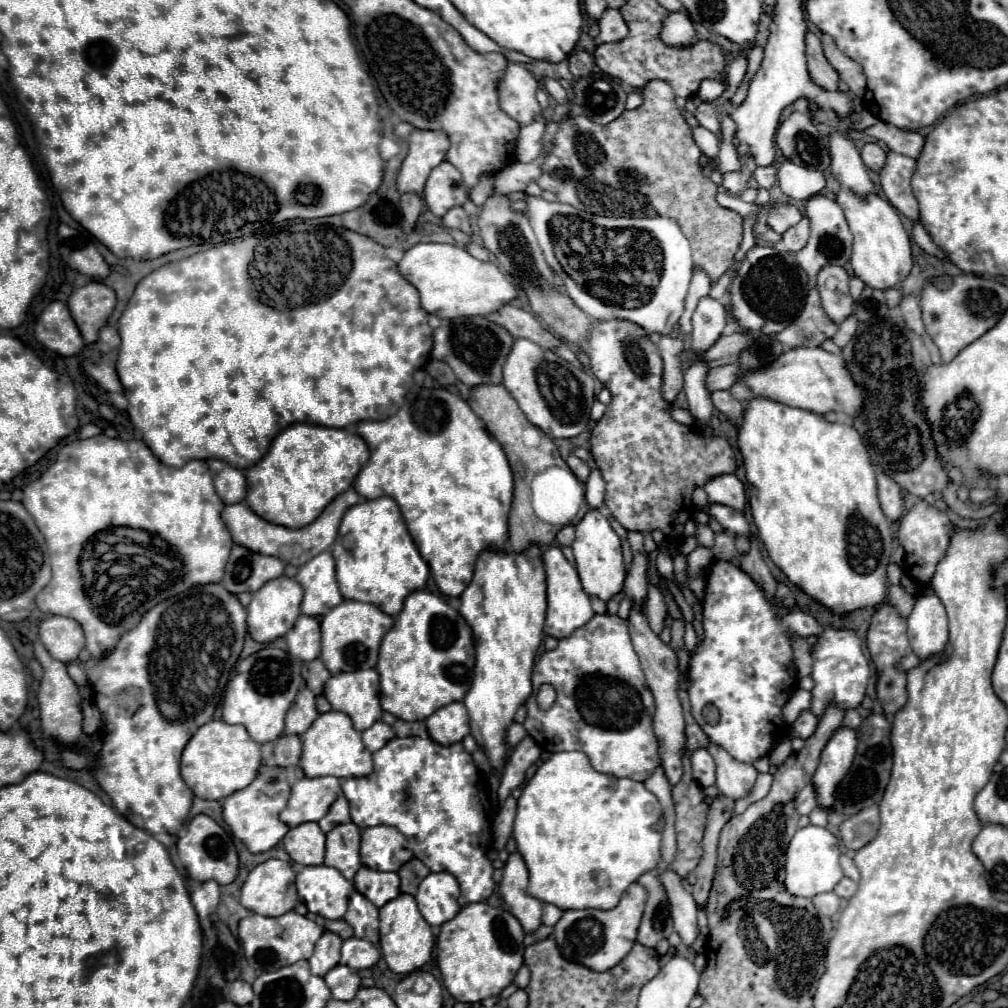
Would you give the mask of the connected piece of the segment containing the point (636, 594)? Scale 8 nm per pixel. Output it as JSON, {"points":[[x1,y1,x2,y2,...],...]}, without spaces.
{"points":[[629,533,627,541,631,545,633,551,633,561,631,561,631,569,627,573,623,591,627,597,633,599,633,603,637,607,645,607,645,597,647,597,647,567,649,567,649,559,647,553,643,549,643,535,641,533]]}

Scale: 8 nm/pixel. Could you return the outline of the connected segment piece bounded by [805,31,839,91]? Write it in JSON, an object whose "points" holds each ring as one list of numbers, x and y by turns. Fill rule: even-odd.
{"points":[[807,33,805,37,805,45,807,45,807,67,809,67,809,75,811,79,823,87,823,89,831,89,837,91,837,83,839,83,839,75,837,71,829,65,829,61,823,55,821,49,821,41,817,33]]}

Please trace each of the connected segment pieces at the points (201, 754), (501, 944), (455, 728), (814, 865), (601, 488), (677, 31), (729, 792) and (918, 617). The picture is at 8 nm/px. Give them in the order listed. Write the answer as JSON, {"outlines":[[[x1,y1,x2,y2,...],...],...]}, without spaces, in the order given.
{"outlines":[[[209,721,201,725,195,735,189,739,189,743,183,749,181,757,181,777,185,779,187,787,201,799,225,799,231,793,247,787,251,783,251,777,255,777,257,769,261,765,261,747,255,743,247,729,243,725,229,725,225,721]],[[487,903,465,905,437,935,437,965,447,991,463,1003,477,1003,499,995,523,965,523,927,505,909]],[[451,703,437,709,425,723,429,737,441,745,459,743,465,735,469,735,469,715,463,703]],[[807,825,803,829,797,829,793,839,789,841,787,853,785,853,785,887,791,895,797,897,815,897,825,891,833,891,833,887,843,879,843,871,839,867,839,845,837,837,827,827]],[[593,469,589,479,585,481,585,499,587,499,587,505,591,509,599,509,603,507,603,497,605,497,605,481,601,477,601,471,599,469]],[[671,13,665,19,661,37,669,45,691,45,691,41,695,41,695,27,685,13]],[[709,743,709,753,713,755,713,759,717,763,717,787,719,787,719,791,731,799,745,797,757,779,755,767,749,763,741,763,737,759,733,759,723,747,719,747,715,743]],[[917,595,915,607,907,617,907,635,911,651,919,659,943,651,943,645,947,645,947,615,937,595]]]}

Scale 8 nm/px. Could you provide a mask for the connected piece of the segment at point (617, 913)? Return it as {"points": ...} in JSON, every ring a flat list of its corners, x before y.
{"points":[[633,883,623,893,619,905,609,911,597,911,597,909,583,909,583,911,563,911,563,917,555,923,555,941,559,947,559,953,567,961,575,961,579,965,585,965,591,971,609,971,613,969,633,947,637,939,637,929,643,917,643,907,647,901,647,891]]}

